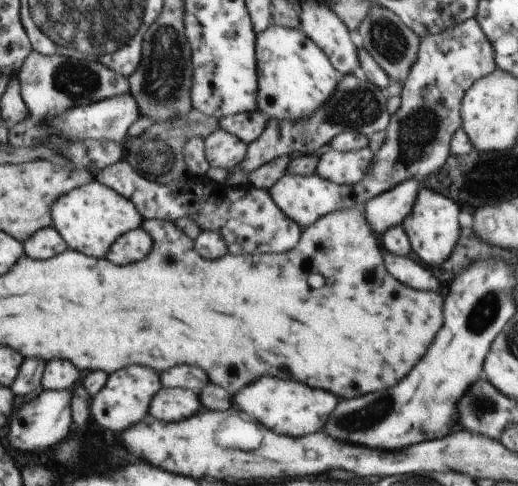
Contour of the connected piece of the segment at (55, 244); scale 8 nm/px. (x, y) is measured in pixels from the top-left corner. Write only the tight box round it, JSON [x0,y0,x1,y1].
[23,226,68,260]

